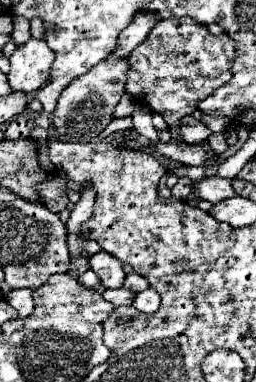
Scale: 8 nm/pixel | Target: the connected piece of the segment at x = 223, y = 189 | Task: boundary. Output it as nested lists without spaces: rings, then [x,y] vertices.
[[[212,176],[212,178],[204,178],[202,182],[194,182],[194,192],[202,198],[202,200],[208,200],[212,204],[218,204],[226,198],[232,198],[236,196],[234,188],[232,188],[232,182],[230,178],[218,178],[218,176]]]

